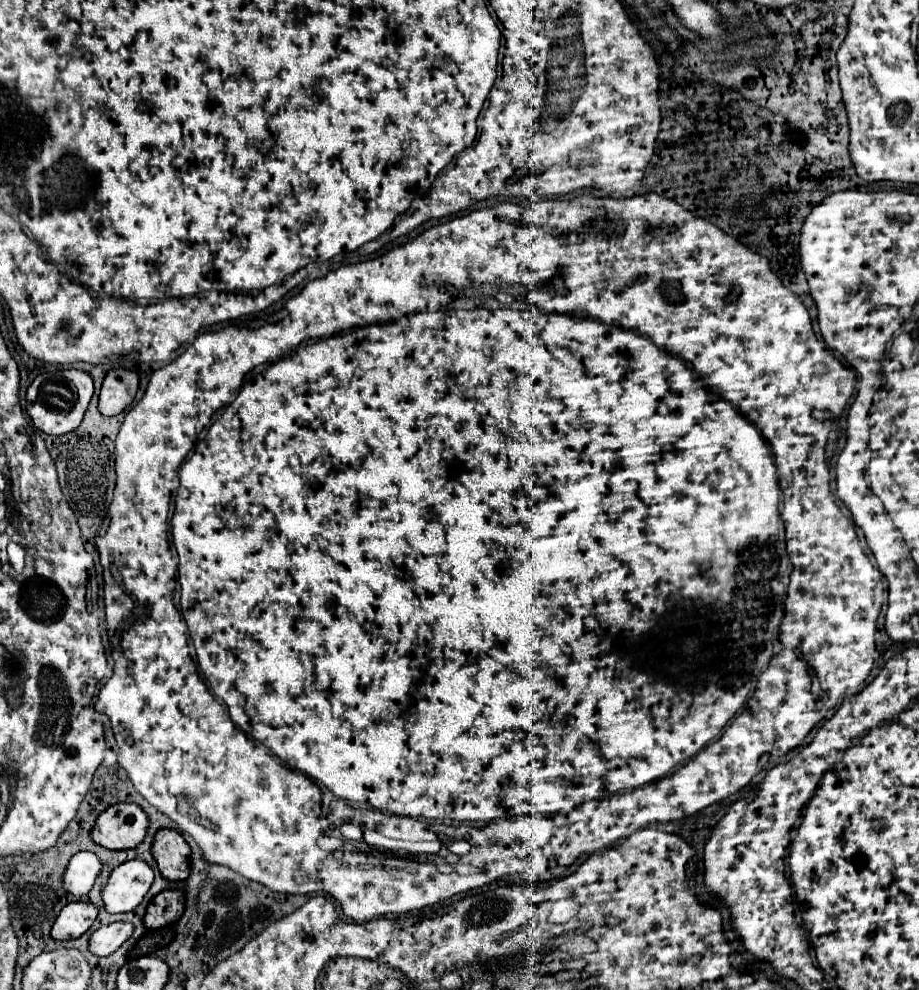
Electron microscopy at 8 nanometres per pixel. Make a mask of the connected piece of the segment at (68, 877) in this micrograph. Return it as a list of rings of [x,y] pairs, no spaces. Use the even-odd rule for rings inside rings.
[[[79,851],[71,857],[63,873],[63,889],[75,897],[83,897],[93,887],[101,871],[101,861],[91,851]]]

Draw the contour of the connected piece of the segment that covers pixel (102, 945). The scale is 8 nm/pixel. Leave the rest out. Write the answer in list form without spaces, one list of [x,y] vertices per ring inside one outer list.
[[[109,923],[99,927],[97,931],[91,933],[89,937],[89,951],[97,957],[105,957],[111,955],[115,949],[119,949],[133,933],[133,925],[131,923]]]

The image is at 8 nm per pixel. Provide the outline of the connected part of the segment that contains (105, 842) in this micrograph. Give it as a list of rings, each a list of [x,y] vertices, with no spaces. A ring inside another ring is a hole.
[[[117,803],[107,807],[91,829],[91,839],[111,851],[137,847],[147,833],[147,815],[135,803]]]

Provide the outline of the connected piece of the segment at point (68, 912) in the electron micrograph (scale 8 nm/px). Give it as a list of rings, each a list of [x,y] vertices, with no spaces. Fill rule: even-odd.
[[[73,901],[67,903],[59,917],[55,919],[55,927],[51,927],[51,937],[57,941],[67,941],[67,939],[77,939],[81,937],[97,919],[97,907],[91,903],[81,903]]]

